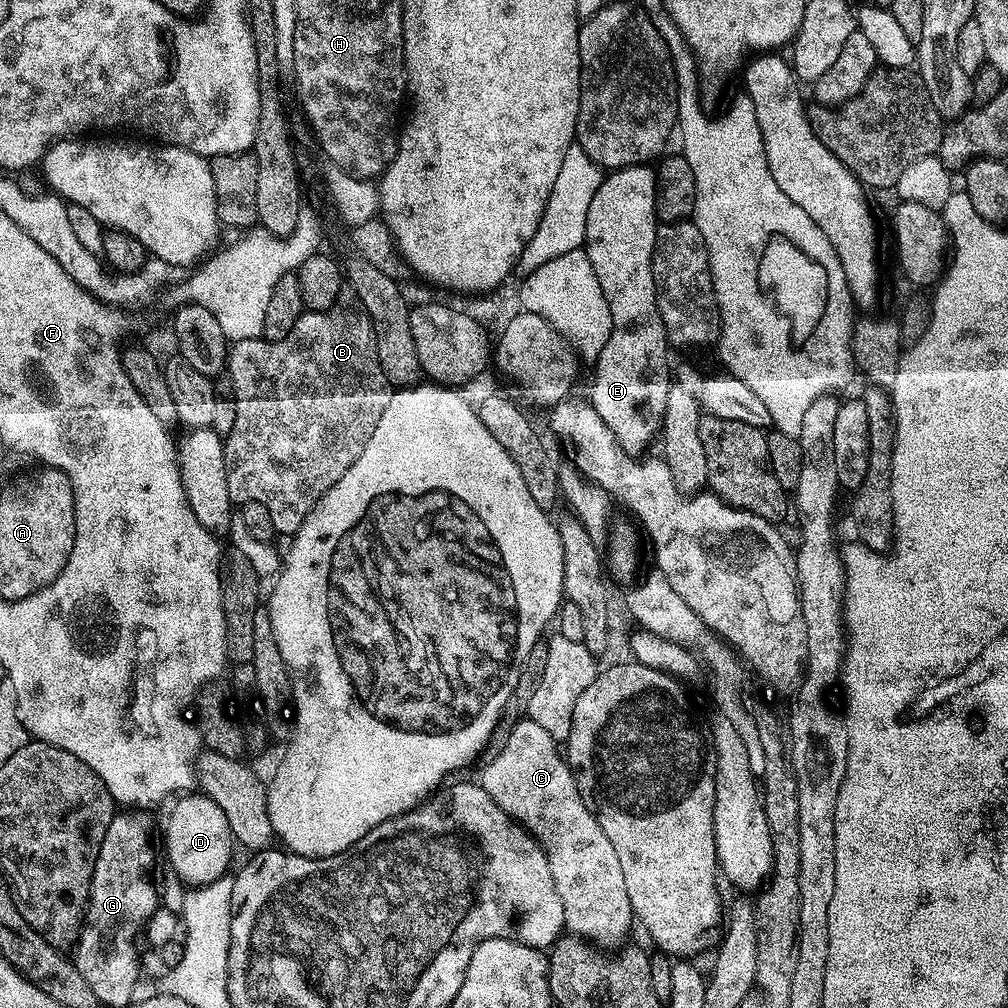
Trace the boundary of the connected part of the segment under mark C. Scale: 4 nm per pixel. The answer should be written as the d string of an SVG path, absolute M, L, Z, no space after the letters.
M521 718L513 724L510 739L502 752L487 761L489 764L478 777L478 783L513 822L521 824L540 843L546 862L550 862L550 874L554 874L554 886L558 886L558 898L562 898L565 929L601 950L616 950L627 941L624 939L632 924L634 928L622 866L618 862L618 854L614 854L614 846L610 846L610 838L606 838L606 834L602 834L602 826L598 826L596 813L584 803L568 761L561 749L560 752L556 749L555 743L553 733L542 730L538 722Z

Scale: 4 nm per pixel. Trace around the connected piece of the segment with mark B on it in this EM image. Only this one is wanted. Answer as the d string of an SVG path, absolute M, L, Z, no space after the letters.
M337 302L334 307L325 312L310 312L305 310L294 322L294 330L286 334L286 338L281 340L265 340L257 338L254 340L237 340L228 349L228 363L226 365L226 376L232 379L232 396L236 399L236 417L232 420L232 429L226 433L224 443L226 474L229 480L229 498L233 505L239 506L246 502L262 502L266 510L270 510L270 519L274 522L274 530L281 537L291 537L302 526L302 522L312 513L317 502L322 499L328 491L358 462L362 450L366 450L366 442L370 442L370 434L374 434L374 429L378 426L378 421L382 419L382 413L386 411L386 406L390 406L394 388L389 384L382 366L378 362L378 350L376 349L376 339L372 329L372 320L364 313L363 308Z

